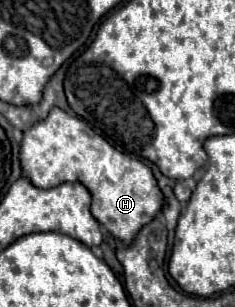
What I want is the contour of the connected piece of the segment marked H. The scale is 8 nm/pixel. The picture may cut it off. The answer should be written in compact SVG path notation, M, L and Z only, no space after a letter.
M54 107L46 121L36 123L24 133L20 143L22 169L40 189L50 189L66 181L80 181L92 193L92 215L118 241L130 245L138 231L148 225L166 205L152 169L114 149L86 121Z

